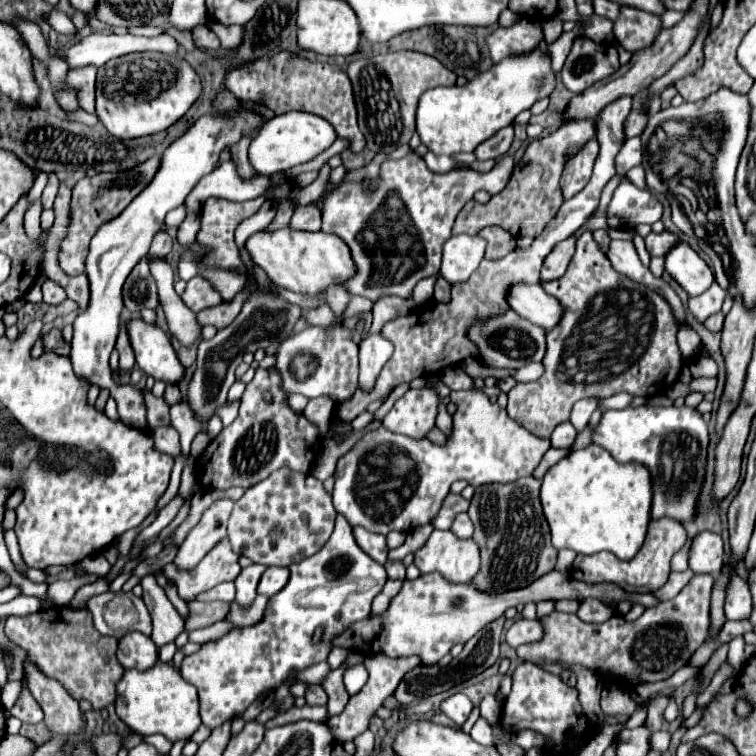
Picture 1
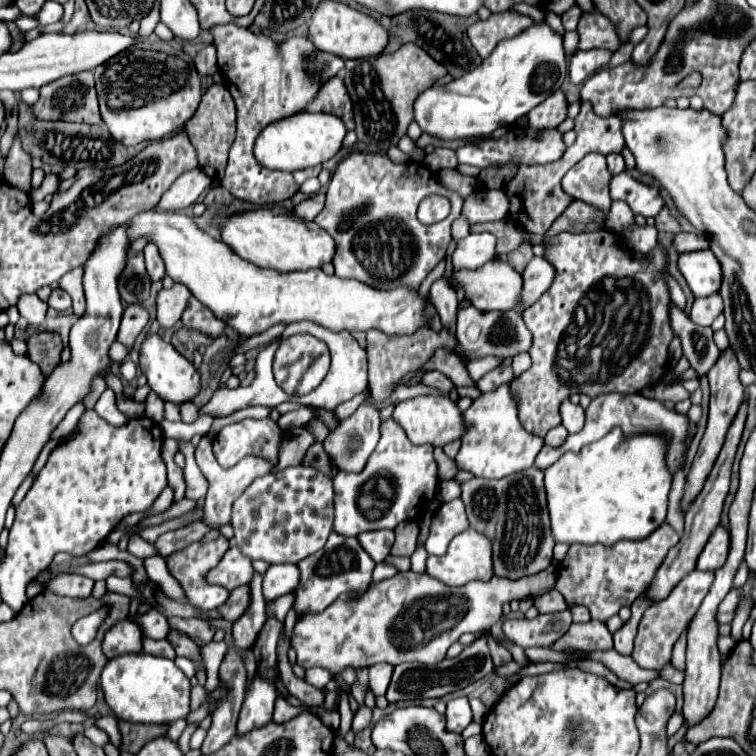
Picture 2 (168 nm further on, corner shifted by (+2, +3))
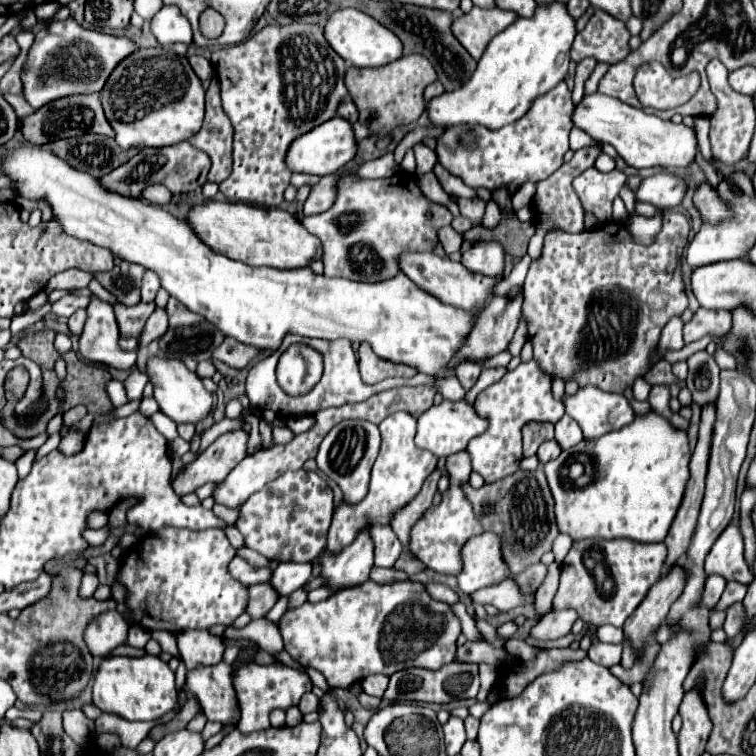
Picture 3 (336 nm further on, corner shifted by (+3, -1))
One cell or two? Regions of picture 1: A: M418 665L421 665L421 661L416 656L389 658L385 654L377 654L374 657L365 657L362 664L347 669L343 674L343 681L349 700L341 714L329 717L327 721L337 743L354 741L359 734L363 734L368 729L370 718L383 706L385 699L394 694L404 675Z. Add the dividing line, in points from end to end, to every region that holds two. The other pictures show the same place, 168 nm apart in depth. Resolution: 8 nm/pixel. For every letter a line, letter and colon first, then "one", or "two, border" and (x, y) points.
A: two, border (363, 663), (367, 672), (367, 680), (354, 695), (349, 697)

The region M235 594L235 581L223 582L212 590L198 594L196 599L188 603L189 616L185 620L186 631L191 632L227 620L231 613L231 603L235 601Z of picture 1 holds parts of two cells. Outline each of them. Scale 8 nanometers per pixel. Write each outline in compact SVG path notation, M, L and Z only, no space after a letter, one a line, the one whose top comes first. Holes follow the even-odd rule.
M235 581L223 582L214 589L198 594L196 599L203 602L224 601L234 603L236 594Z
M194 599L189 601L188 608L189 616L185 620L185 629L188 632L227 620L231 613L231 603L224 601L203 602Z

